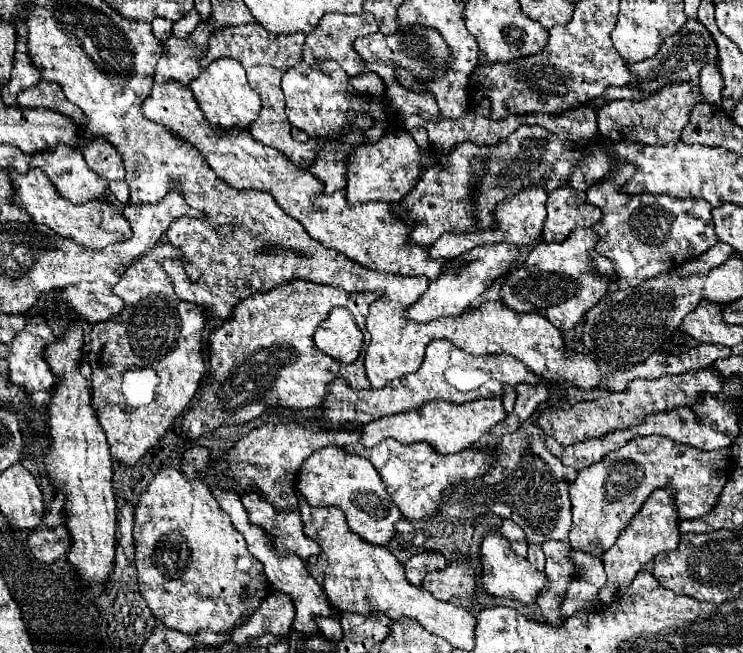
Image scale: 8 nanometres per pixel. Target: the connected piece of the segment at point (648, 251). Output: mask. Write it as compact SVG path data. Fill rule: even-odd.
M618 163L614 175L604 177L586 191L586 201L602 211L600 223L592 225L600 235L596 251L614 263L616 275L626 285L638 285L640 279L650 279L676 269L716 243L716 235L712 233L712 205L708 201L652 193L622 193L622 185L628 183L634 173L634 163Z

